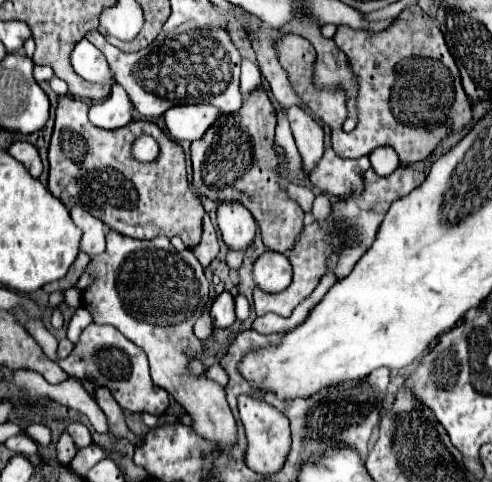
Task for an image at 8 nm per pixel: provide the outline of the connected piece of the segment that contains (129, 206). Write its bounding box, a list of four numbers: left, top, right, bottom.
[49,96,205,248]

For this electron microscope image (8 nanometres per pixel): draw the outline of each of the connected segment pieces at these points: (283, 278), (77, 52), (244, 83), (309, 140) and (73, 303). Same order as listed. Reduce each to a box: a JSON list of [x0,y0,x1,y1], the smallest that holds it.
[[253,250,291,292],[71,38,115,84],[241,58,263,98],[289,108,325,176],[63,287,83,309]]

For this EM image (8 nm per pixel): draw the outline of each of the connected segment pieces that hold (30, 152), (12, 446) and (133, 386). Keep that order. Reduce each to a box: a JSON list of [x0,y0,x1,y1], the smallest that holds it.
[[9,142,43,178],[4,434,37,456],[59,324,169,414]]

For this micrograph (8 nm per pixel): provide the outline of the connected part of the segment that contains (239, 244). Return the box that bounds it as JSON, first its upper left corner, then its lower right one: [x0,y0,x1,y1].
[217,202,255,250]

